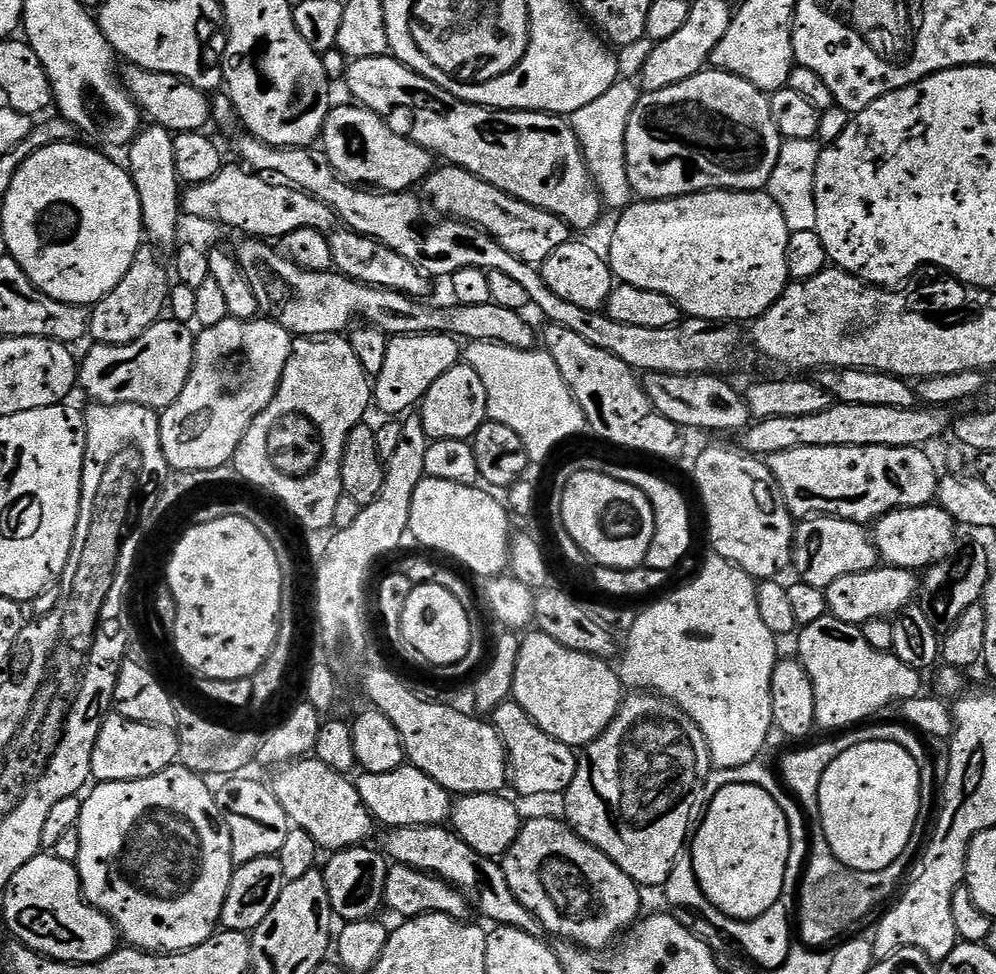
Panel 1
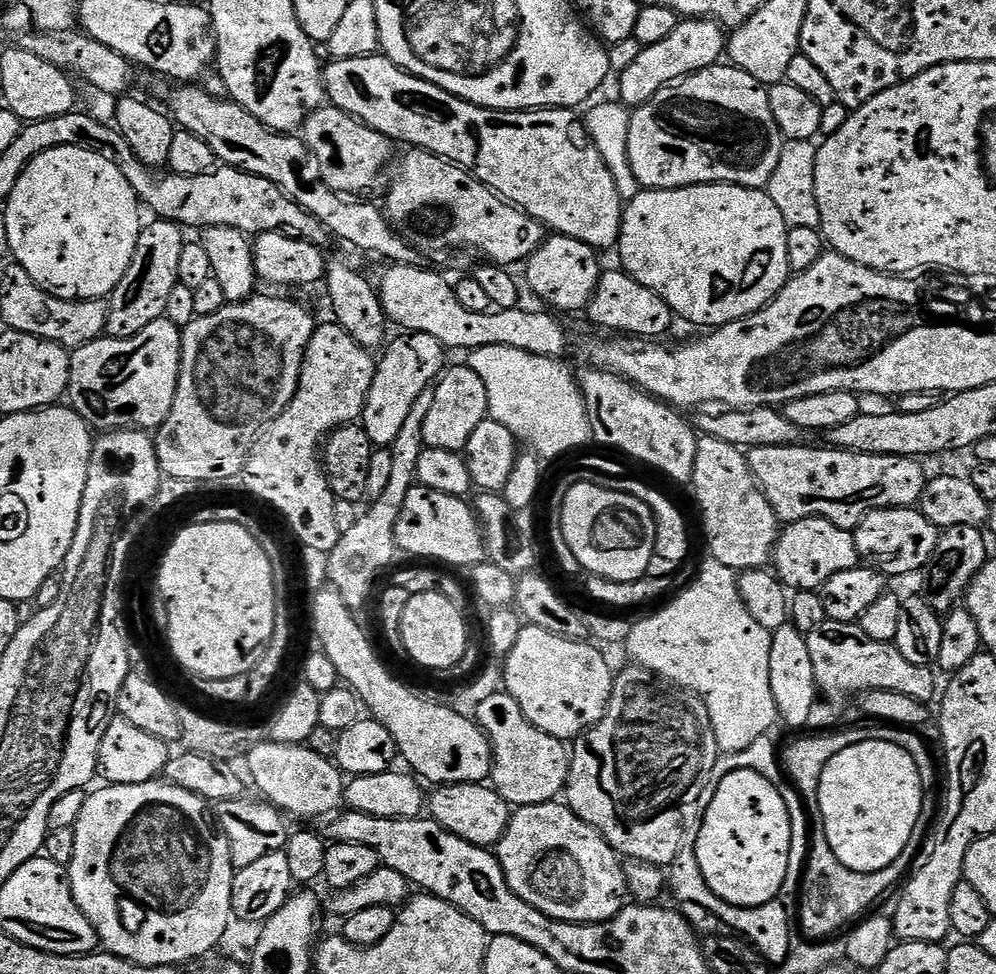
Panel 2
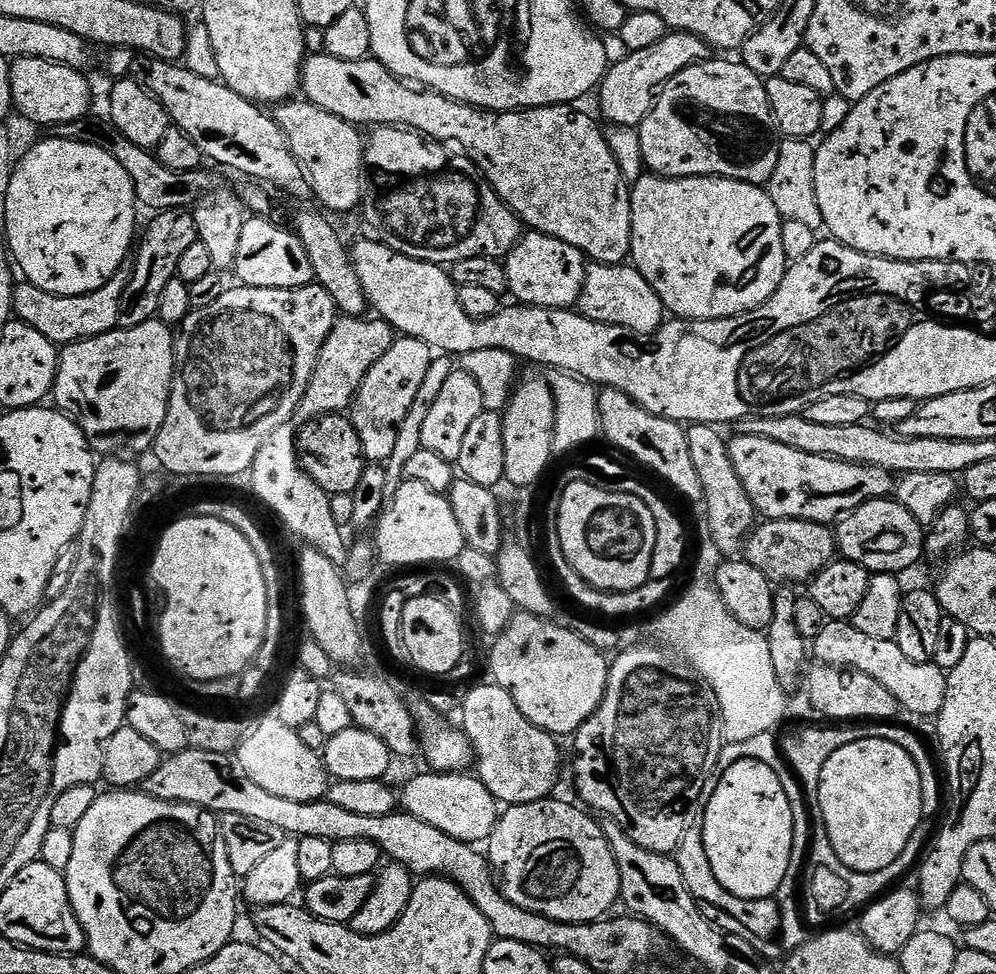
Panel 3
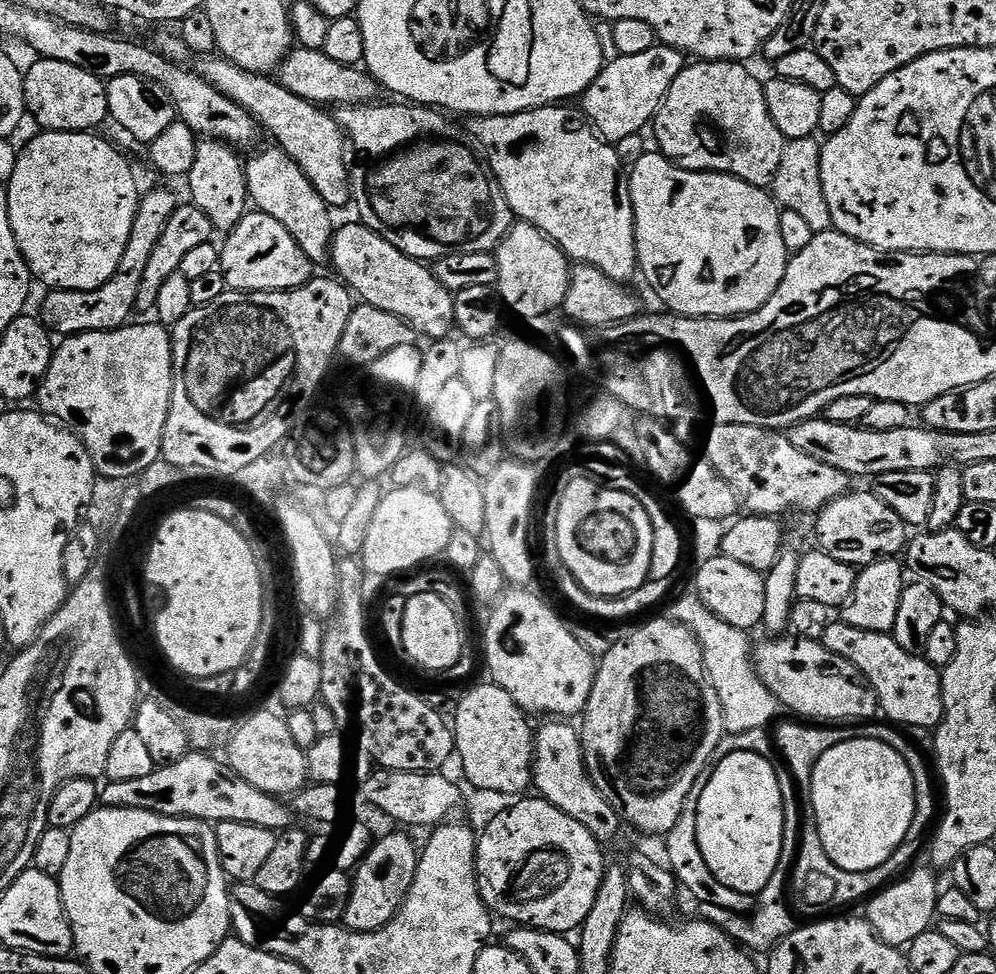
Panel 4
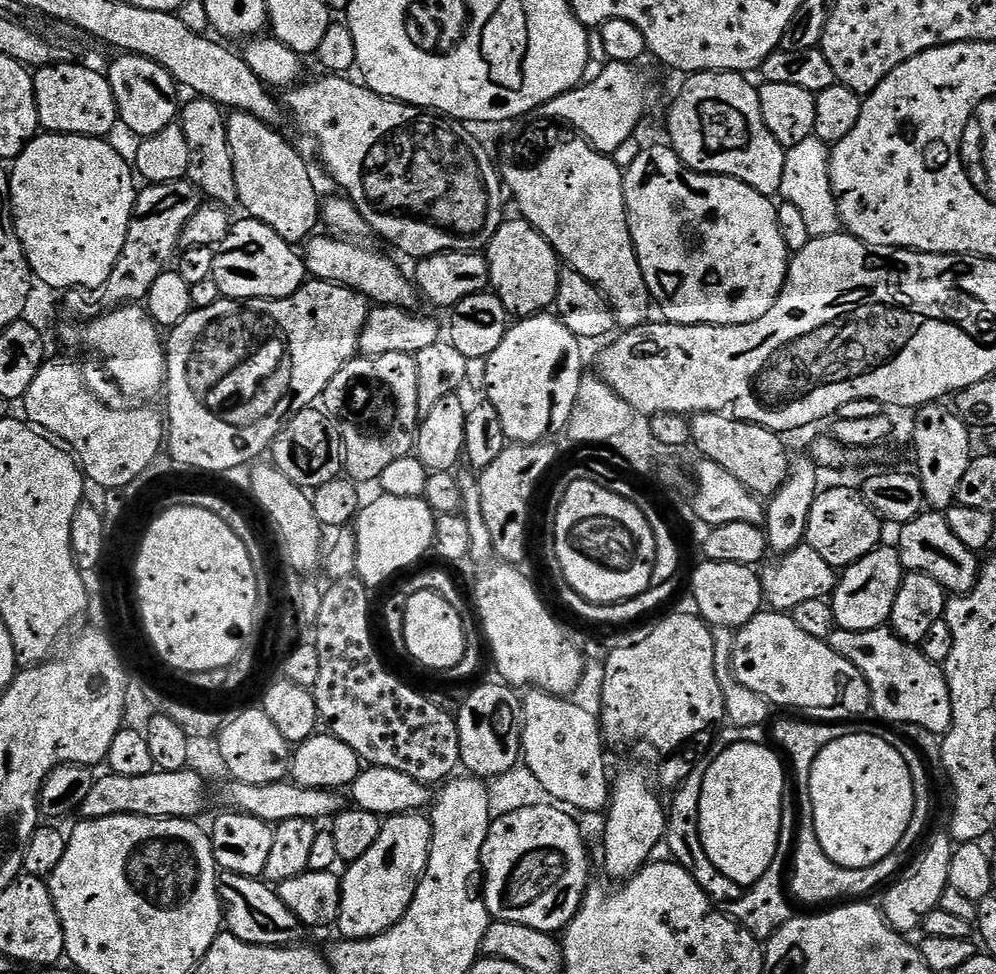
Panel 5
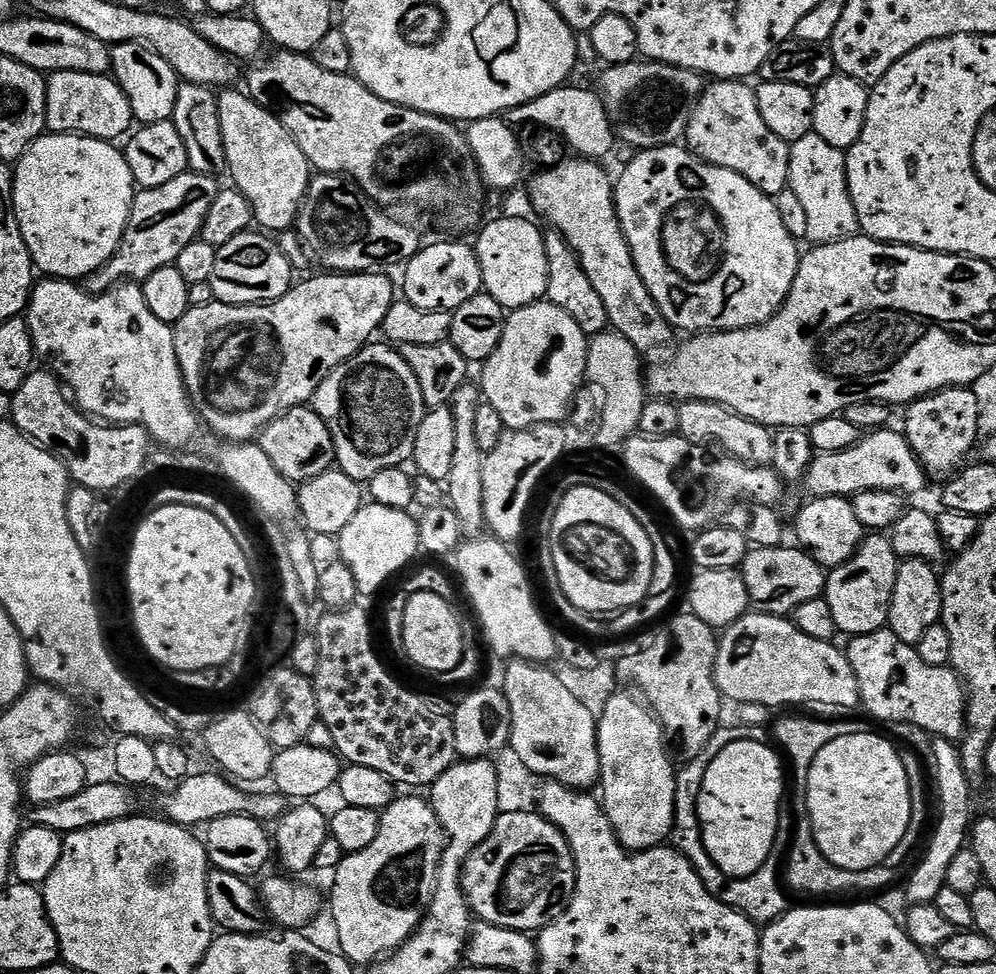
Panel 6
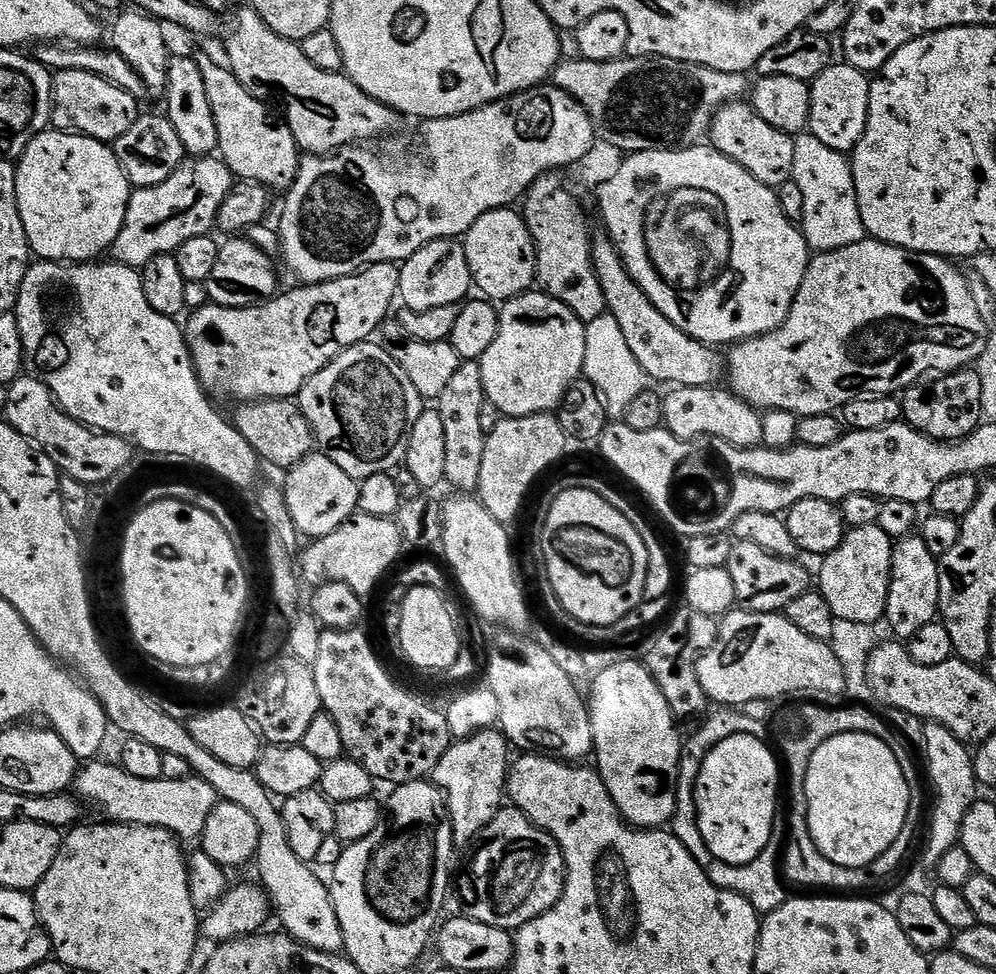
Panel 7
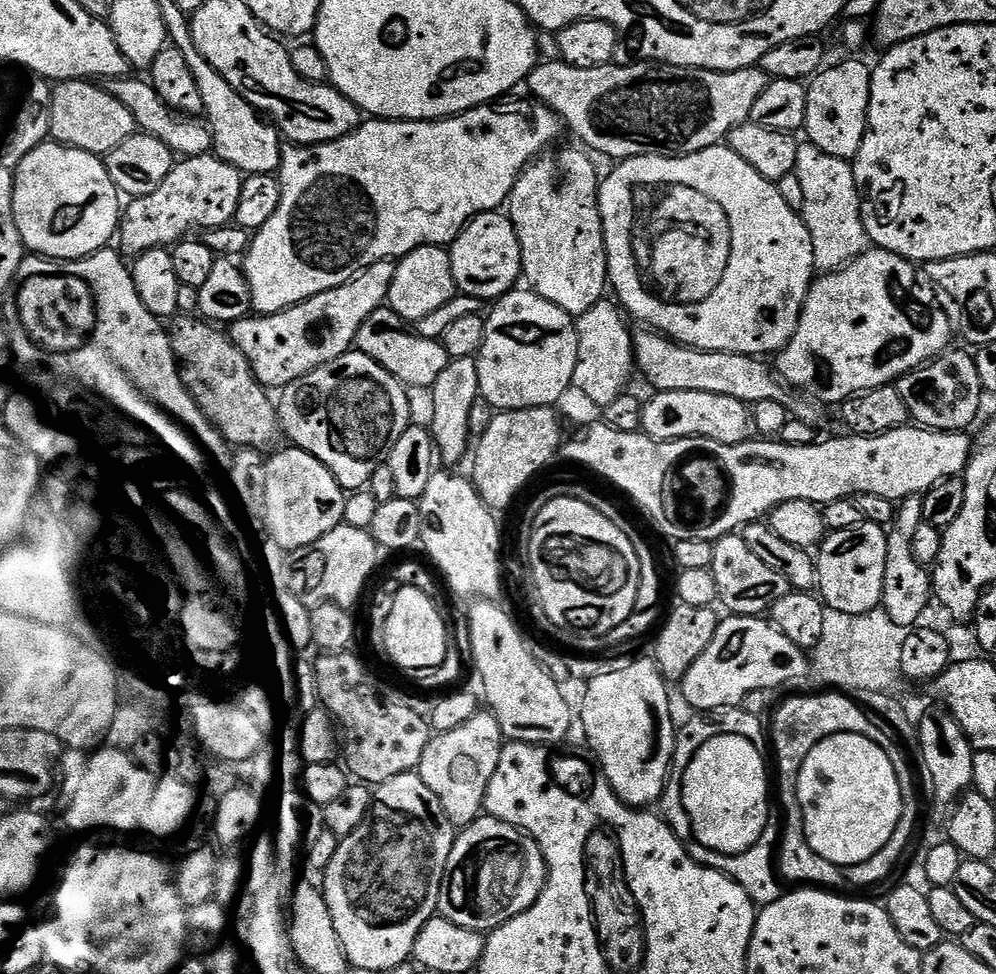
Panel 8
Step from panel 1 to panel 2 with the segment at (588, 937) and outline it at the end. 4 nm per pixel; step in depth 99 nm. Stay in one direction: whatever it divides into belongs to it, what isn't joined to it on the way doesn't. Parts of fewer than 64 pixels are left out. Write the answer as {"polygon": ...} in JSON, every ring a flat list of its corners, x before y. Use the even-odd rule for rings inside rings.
{"polygon":[[553,802,516,808,511,813,503,838,495,845,494,855,502,866,510,890,518,894,522,902,542,910,542,914,555,920,597,924,614,918,626,907,624,896,629,895,628,877,621,857,608,845,606,838,598,834,598,830,575,816,567,803]]}

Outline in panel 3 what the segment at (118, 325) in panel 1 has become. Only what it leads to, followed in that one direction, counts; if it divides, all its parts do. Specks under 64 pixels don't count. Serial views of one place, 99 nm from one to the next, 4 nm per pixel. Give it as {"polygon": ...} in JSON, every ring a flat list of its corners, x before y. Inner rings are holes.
{"polygon":[[179,208,169,212,157,212,151,217,148,229,143,229,142,239,135,251,136,265,130,268,128,286,124,291,120,307,121,328,133,328,142,322,153,319,159,313,162,302,162,290,166,290,166,282,176,279,178,262,185,250,194,246,196,241,196,217,191,211]]}

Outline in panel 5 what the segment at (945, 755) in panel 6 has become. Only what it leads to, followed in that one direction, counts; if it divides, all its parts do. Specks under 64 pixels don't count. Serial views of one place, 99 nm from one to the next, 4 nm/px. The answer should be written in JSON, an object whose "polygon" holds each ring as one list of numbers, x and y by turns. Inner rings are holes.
{"polygon":[[948,834,936,836,932,841,930,840,927,841,927,844,929,843,928,849,924,853,921,851,907,865,903,875,895,882,889,883,886,888,888,893,884,896,882,911,892,929,901,934,912,934,908,932,919,933,926,914,930,914,934,909,940,907,942,894,950,886,948,879,950,878,950,862,952,861,954,841,951,835]]}

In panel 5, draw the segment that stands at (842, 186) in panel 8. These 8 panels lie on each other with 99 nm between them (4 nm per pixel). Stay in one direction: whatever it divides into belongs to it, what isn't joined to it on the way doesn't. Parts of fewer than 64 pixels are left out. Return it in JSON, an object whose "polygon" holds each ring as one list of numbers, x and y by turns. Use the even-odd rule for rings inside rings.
{"polygon":[[815,134,806,138,806,142,798,142,798,146,787,149,784,153,782,186,779,195,783,203,795,206,802,213,802,218,814,238,835,236,842,228,836,192,832,188,830,176,831,161,832,153,829,145,822,143]]}

